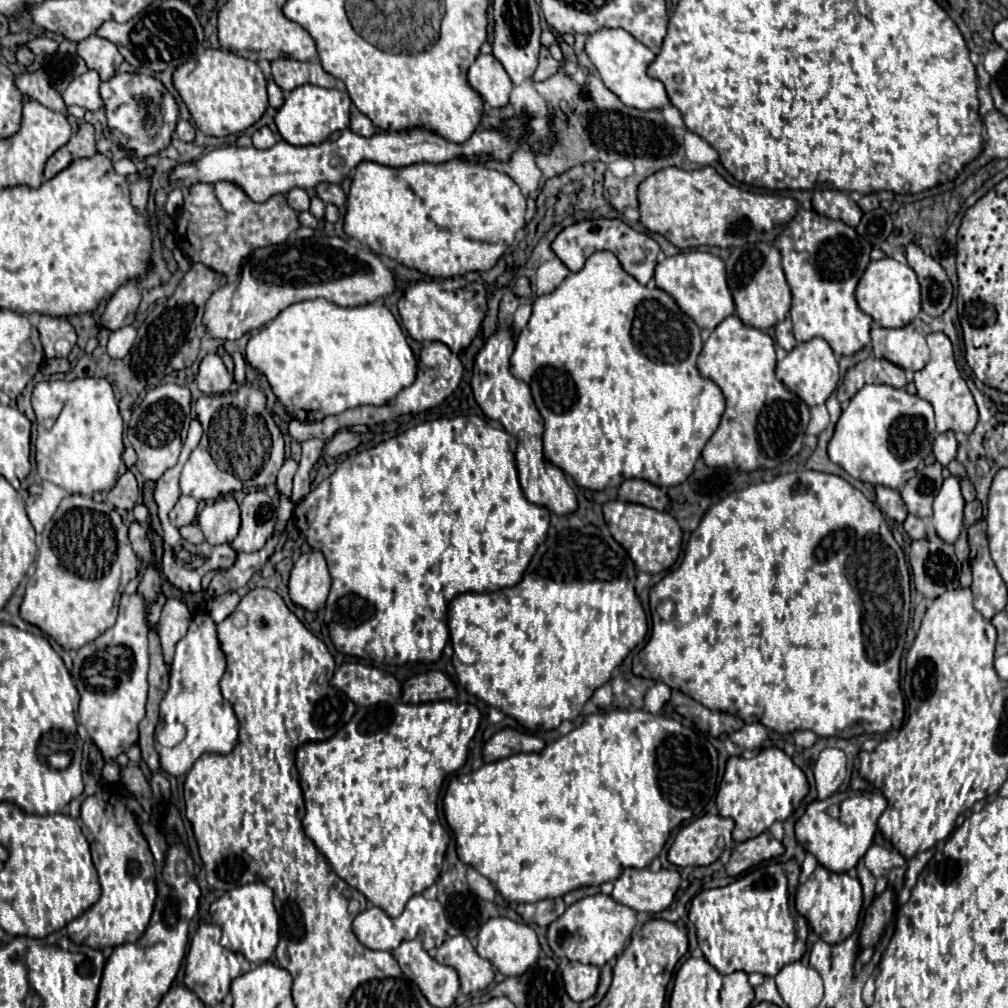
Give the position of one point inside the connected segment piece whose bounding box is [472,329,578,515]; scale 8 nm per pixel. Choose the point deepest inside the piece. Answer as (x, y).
(501, 396)

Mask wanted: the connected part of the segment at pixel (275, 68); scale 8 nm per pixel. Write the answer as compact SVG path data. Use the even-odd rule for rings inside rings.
M276 59L272 61L272 79L276 81L276 85L282 91L292 91L304 83L312 83L312 85L320 85L326 89L334 89L336 87L336 79L332 75L328 75L322 65L312 63L312 61L296 61L296 59Z

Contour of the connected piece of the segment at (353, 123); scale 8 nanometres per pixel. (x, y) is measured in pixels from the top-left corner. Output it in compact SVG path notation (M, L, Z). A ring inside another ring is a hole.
M352 107L352 115L350 115L350 129L356 131L358 135L364 135L364 137L372 137L376 133L376 127L372 125L372 121L362 115L356 107Z

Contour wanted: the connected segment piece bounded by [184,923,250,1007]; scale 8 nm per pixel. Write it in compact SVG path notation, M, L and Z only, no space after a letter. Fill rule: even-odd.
M202 923L198 927L196 935L190 941L190 949L188 949L188 957L186 957L186 977L184 977L184 983L208 1007L214 1007L216 1003L220 1003L228 995L230 983L236 977L240 977L246 971L250 971L250 963L244 959L244 955L236 955L236 953L232 953L232 951L228 951L226 947L220 945L220 933L222 931L220 931L218 925Z

